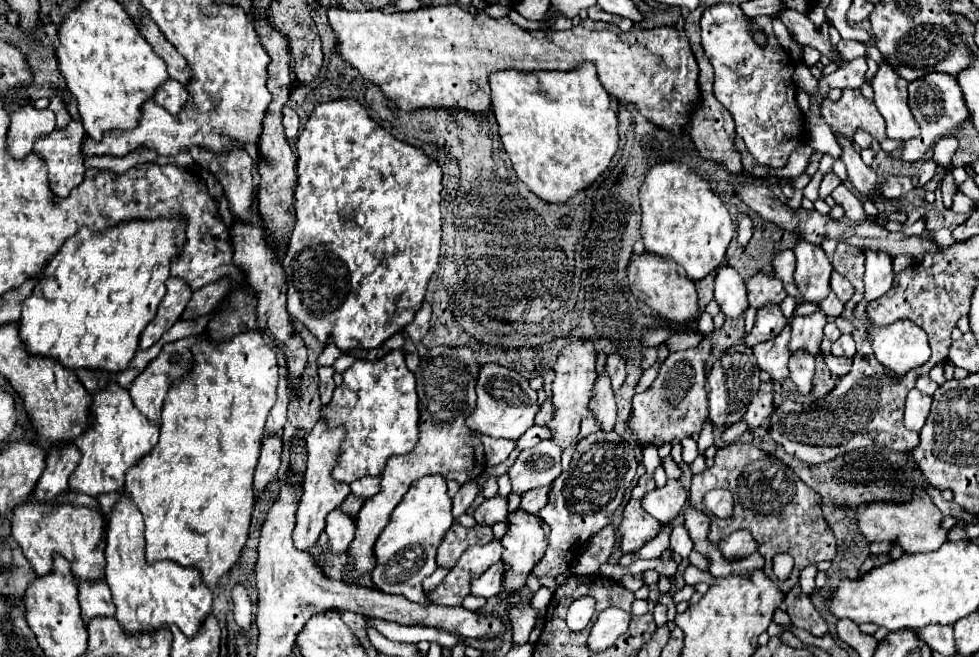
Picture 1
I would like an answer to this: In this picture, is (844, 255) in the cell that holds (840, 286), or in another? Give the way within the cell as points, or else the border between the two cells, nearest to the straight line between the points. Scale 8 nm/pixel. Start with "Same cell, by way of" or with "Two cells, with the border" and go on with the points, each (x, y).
Two cells, with the border (834, 270), (844, 275), (854, 287), (854, 295), (849, 301), (845, 302)

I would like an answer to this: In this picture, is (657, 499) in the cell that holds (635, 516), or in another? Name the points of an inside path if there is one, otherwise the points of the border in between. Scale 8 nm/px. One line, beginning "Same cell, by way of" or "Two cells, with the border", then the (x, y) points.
Two cells, with the border (656, 488), (653, 489), (651, 492), (648, 492), (643, 497), (642, 506), (643, 509), (652, 518), (655, 518), (662, 525), (662, 528)

